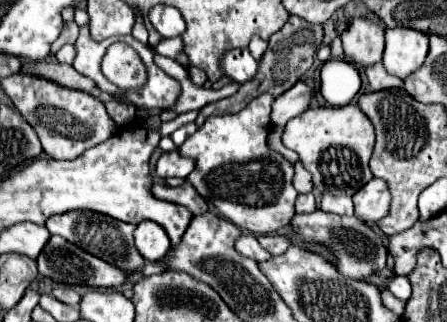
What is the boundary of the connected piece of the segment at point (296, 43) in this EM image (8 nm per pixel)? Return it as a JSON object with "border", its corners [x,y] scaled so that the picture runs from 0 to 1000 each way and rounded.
{"border":[[[647,53],[647,65],[638,71],[638,84],[629,96],[620,96],[602,121],[602,146],[597,146],[588,183],[579,189],[575,233],[562,252],[544,258],[526,295],[459,326],[445,345],[445,363],[499,357],[499,351],[530,351],[562,307],[570,307],[570,301],[579,301],[588,289],[606,289],[611,301],[624,301],[629,289],[638,289],[642,276],[651,276],[673,245],[673,233],[700,202],[700,177],[705,177],[705,165],[709,165],[709,152],[718,140],[718,127],[723,127],[723,84],[718,78],[696,78],[696,71],[678,65],[673,53]]]}

